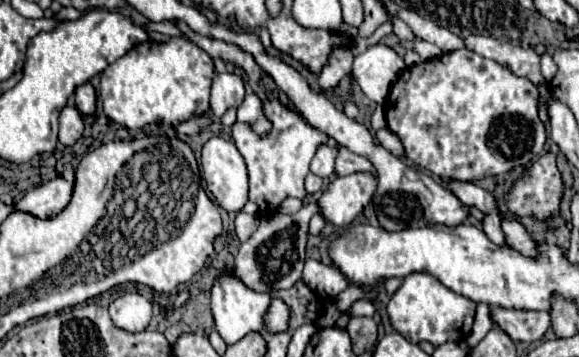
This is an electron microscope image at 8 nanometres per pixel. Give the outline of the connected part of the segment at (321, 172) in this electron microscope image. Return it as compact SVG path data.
M321 146L321 150L317 150L317 154L311 162L311 172L321 178L331 178L333 166L335 166L335 156L337 156L337 150L333 150L329 146Z

